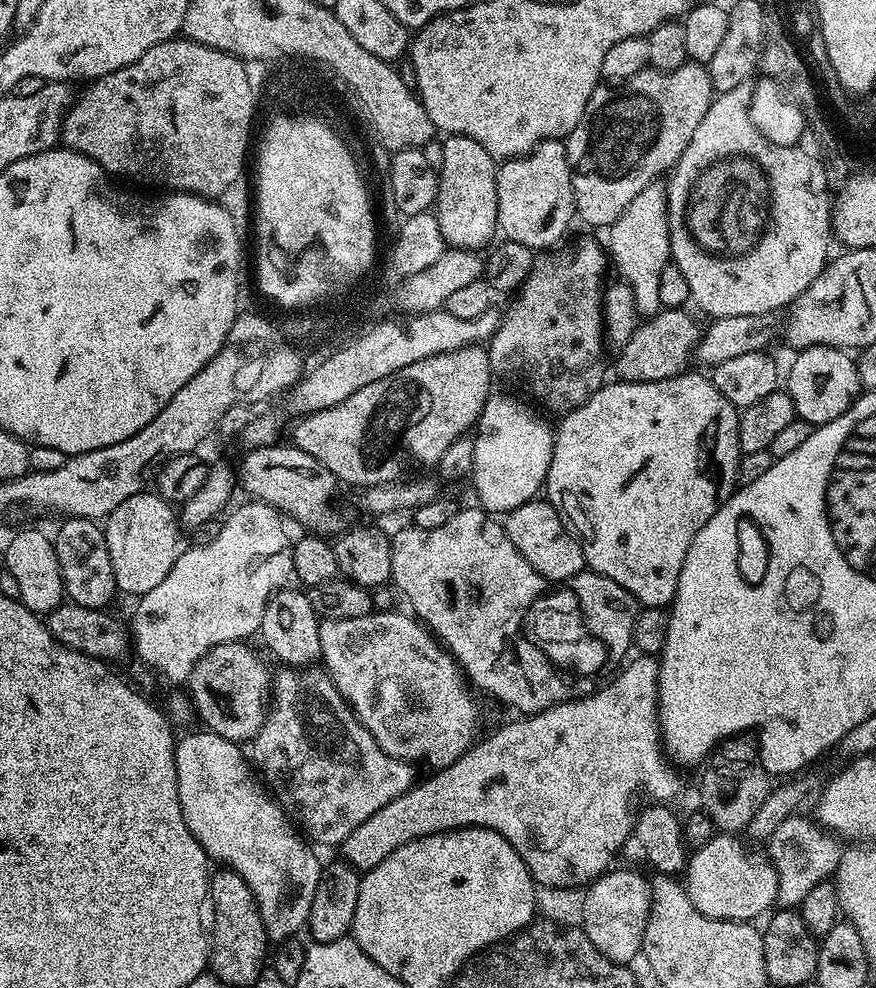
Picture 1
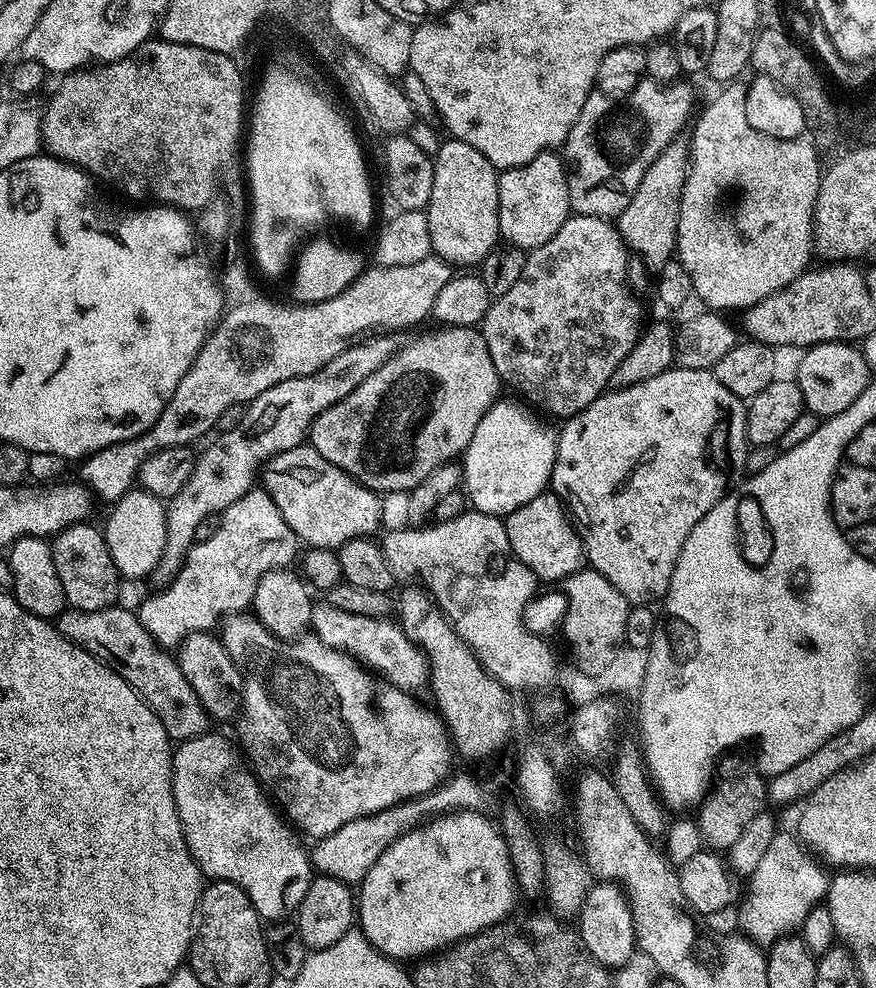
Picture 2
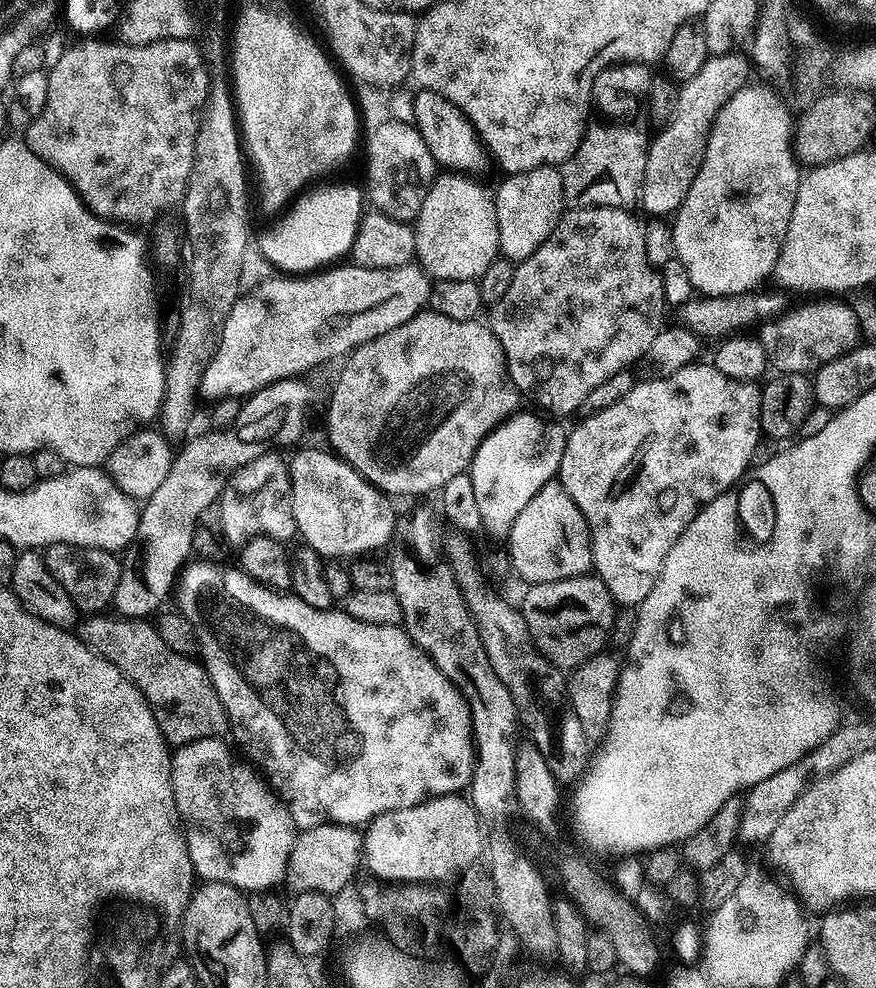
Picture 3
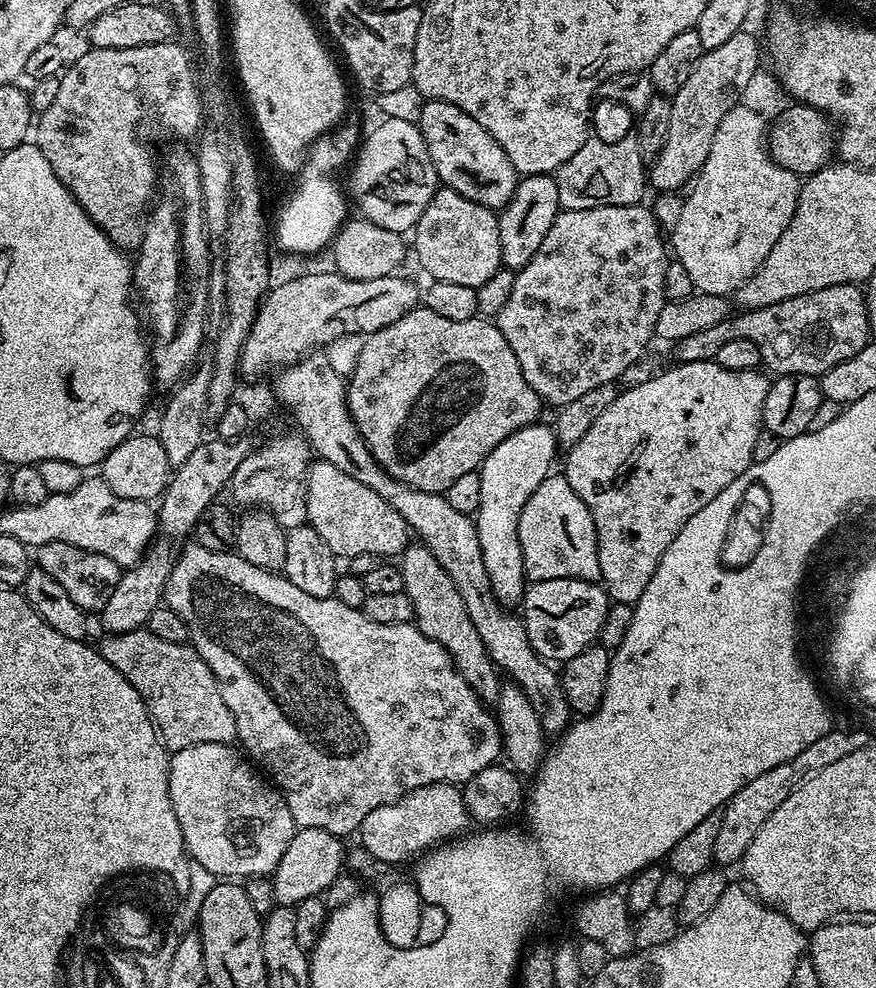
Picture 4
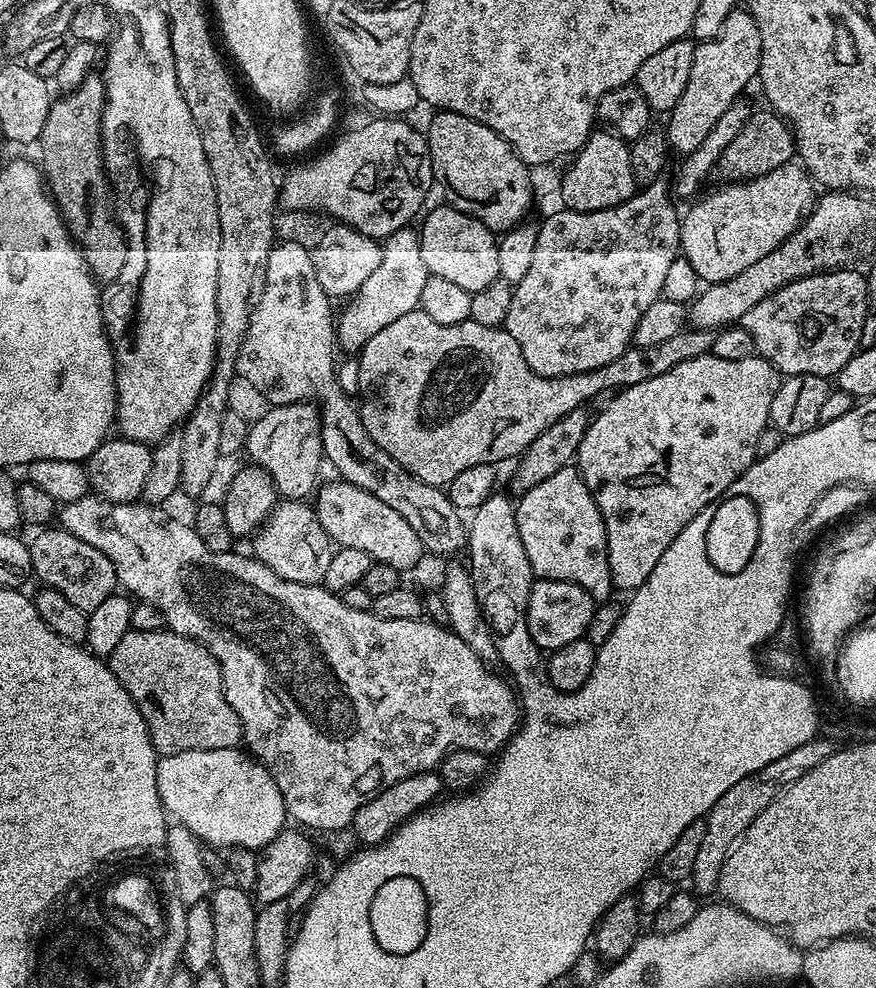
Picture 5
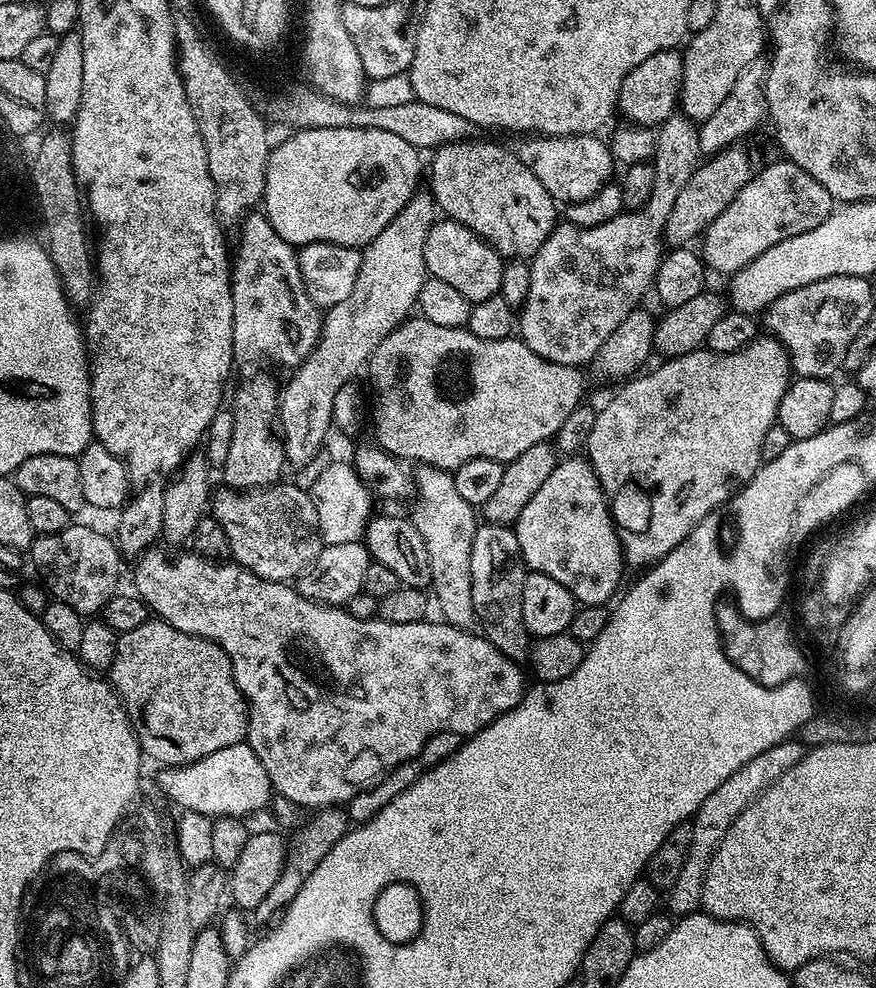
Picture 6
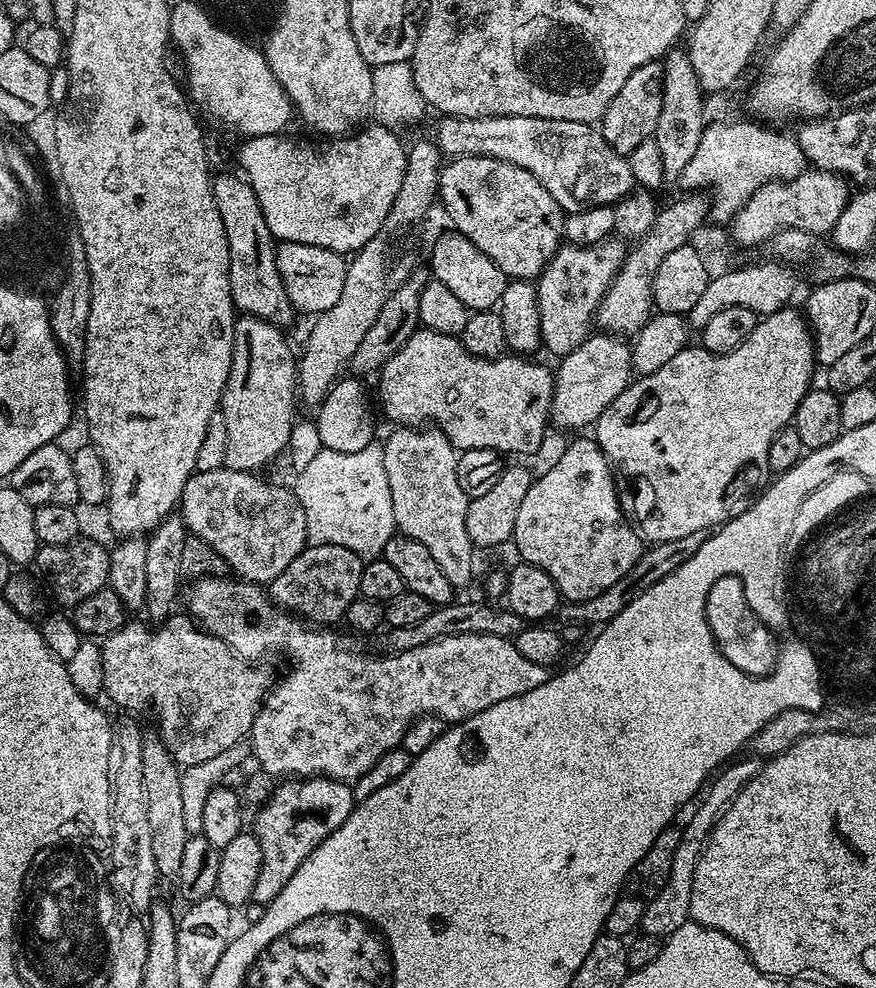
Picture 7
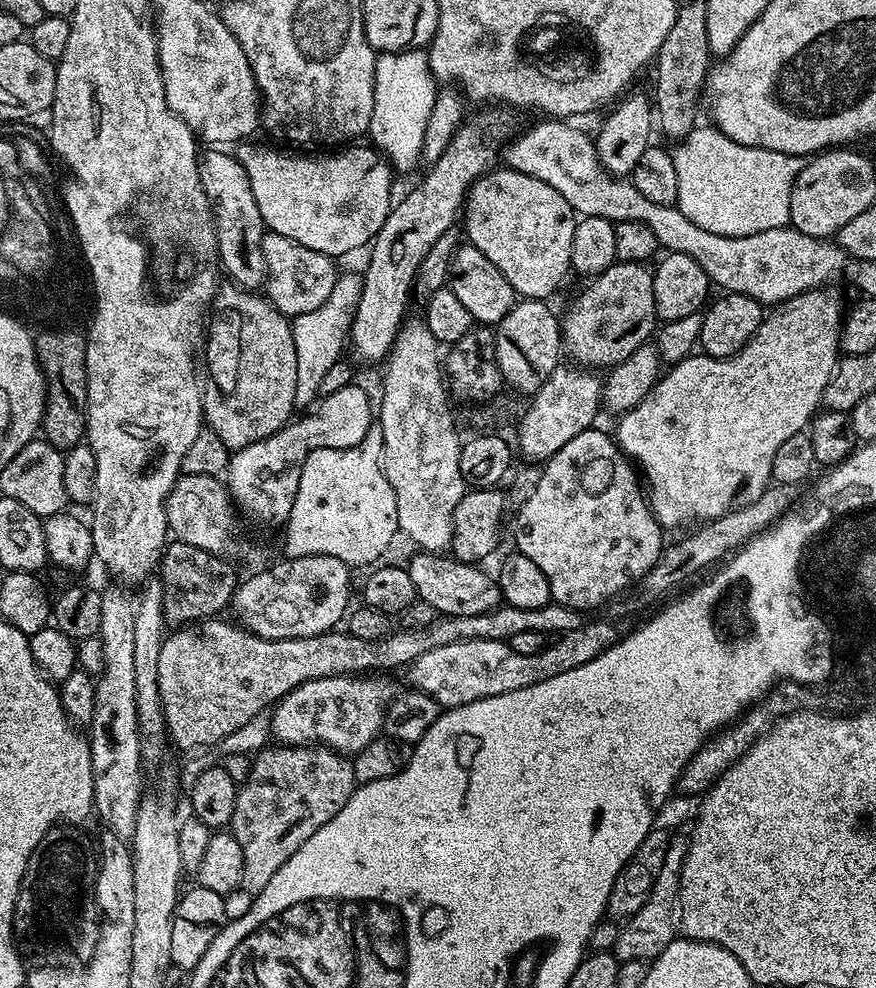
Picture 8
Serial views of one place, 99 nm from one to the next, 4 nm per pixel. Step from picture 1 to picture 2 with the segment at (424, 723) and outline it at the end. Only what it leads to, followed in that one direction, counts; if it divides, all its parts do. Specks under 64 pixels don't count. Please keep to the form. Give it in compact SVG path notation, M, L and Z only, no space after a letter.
M320 598L313 603L310 628L316 639L323 644L356 656L366 668L377 673L380 671L389 683L398 688L412 690L415 689L415 684L420 684L423 680L425 683L429 679L428 662L424 659L424 653L409 640L399 623L391 619L381 620L378 626L374 626L374 621L370 618L346 614L346 610L338 610L338 606Z

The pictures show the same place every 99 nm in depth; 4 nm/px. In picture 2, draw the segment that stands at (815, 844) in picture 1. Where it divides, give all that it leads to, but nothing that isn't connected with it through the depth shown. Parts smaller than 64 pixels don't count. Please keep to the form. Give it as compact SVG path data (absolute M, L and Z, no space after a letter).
M777 831L762 862L758 862L758 870L754 870L754 874L746 880L748 893L740 904L739 931L757 946L771 946L785 936L793 935L806 914L810 914L810 910L828 895L829 873L823 872L825 869L809 855L799 839L789 832Z

